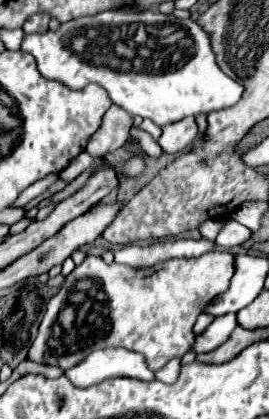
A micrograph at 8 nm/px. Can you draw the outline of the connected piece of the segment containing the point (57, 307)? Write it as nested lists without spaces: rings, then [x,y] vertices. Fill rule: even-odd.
[[[210,251],[210,253],[204,253],[200,257],[192,257],[192,259],[170,259],[170,261],[164,261],[164,263],[158,263],[154,267],[146,267],[146,269],[132,269],[128,265],[118,265],[118,263],[104,263],[104,259],[100,255],[86,255],[86,259],[66,277],[64,285],[60,287],[60,291],[48,301],[48,307],[46,307],[46,313],[44,313],[44,319],[40,323],[40,329],[38,329],[38,335],[28,351],[28,357],[34,359],[34,361],[40,361],[40,363],[52,363],[52,365],[58,365],[62,367],[64,371],[68,367],[74,367],[76,363],[80,363],[90,351],[94,349],[104,349],[104,347],[124,347],[124,349],[130,349],[130,351],[136,351],[136,353],[142,353],[146,357],[146,363],[152,371],[158,371],[170,357],[182,357],[186,351],[192,349],[194,341],[196,341],[196,335],[192,331],[194,323],[196,323],[196,317],[202,313],[202,309],[218,295],[222,295],[228,285],[230,285],[230,279],[234,275],[234,259],[228,251]]]

